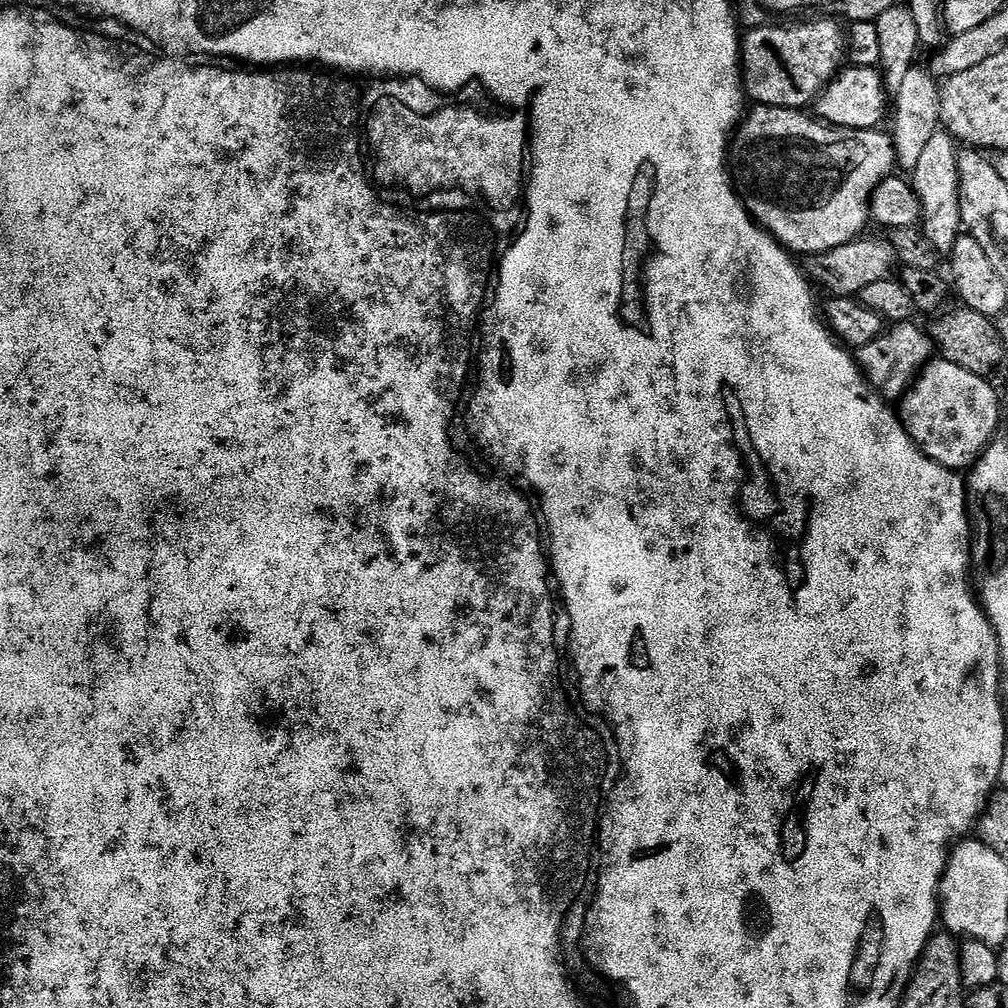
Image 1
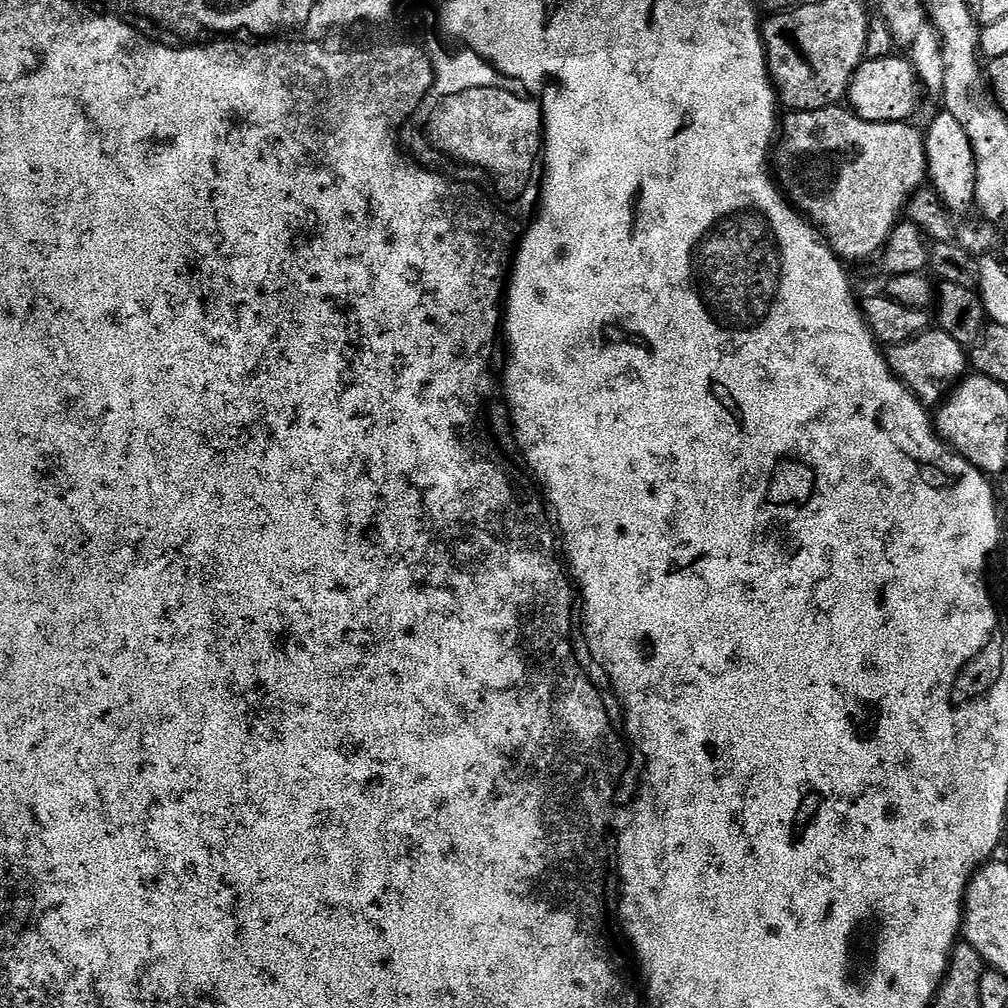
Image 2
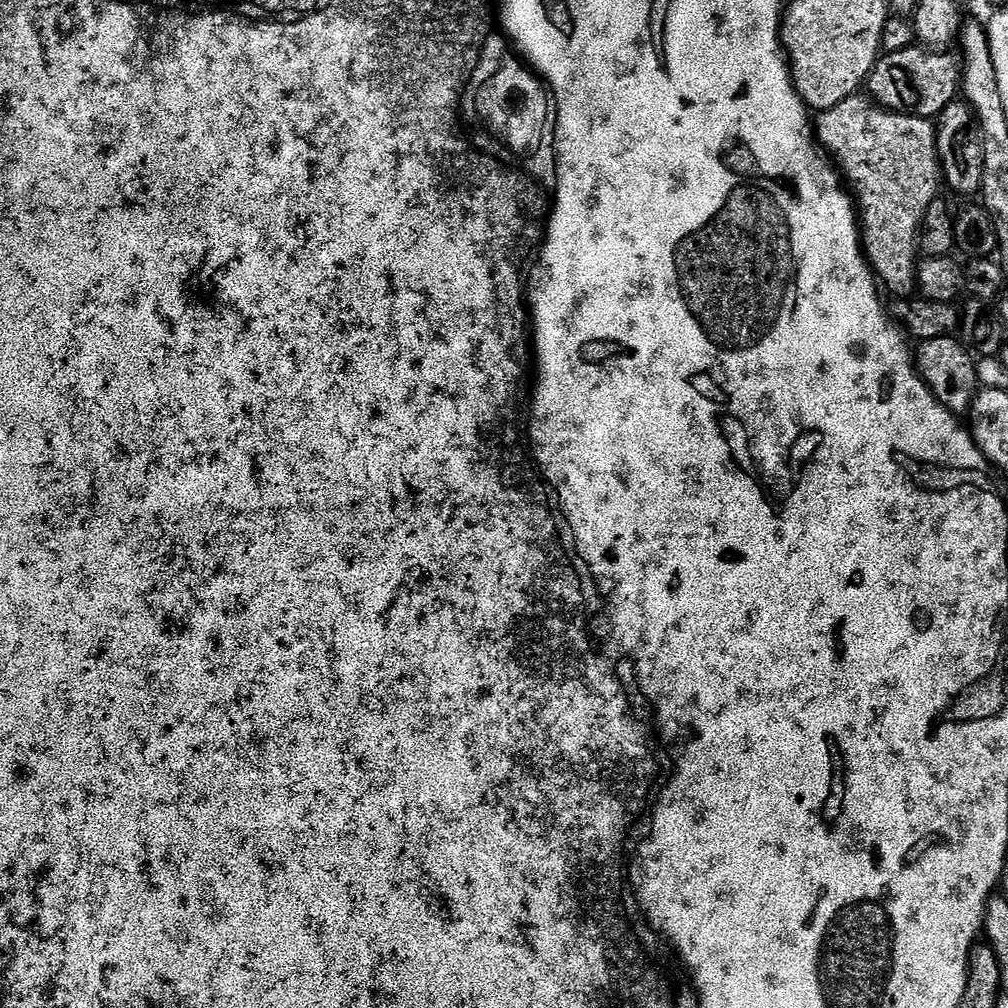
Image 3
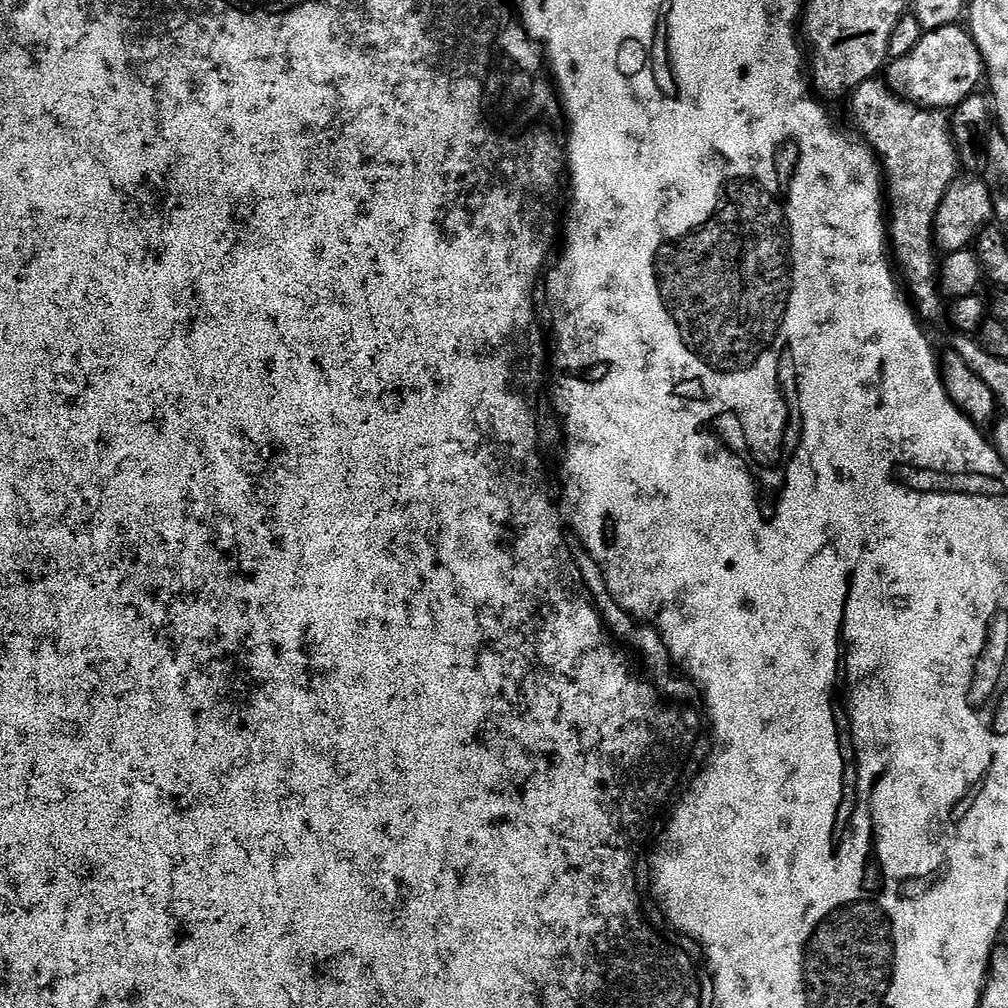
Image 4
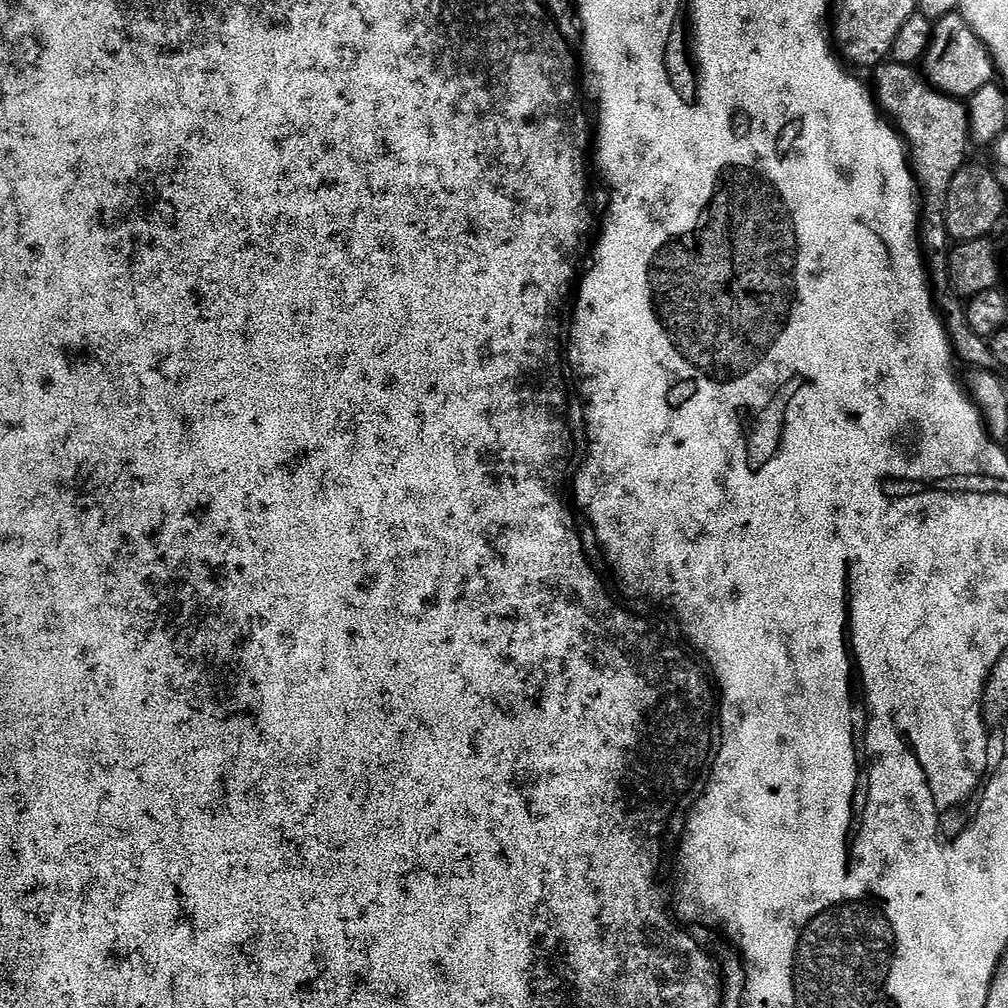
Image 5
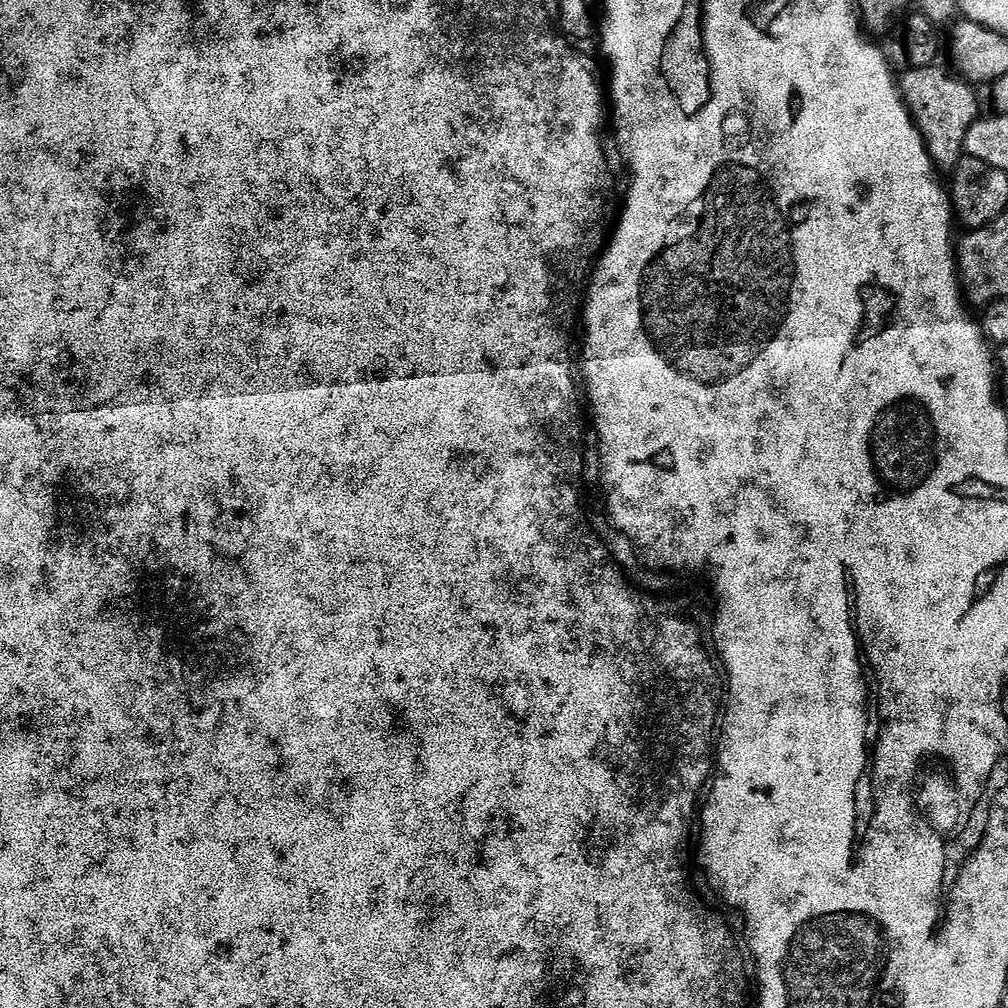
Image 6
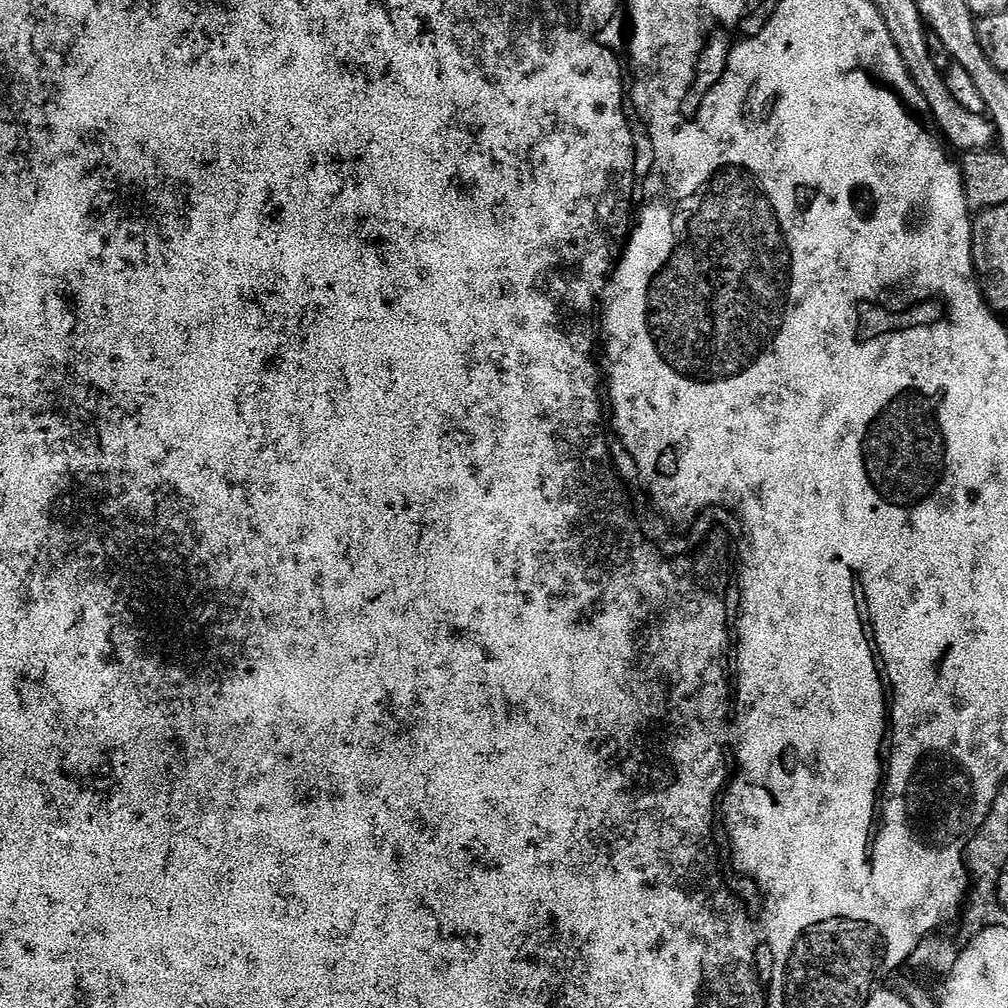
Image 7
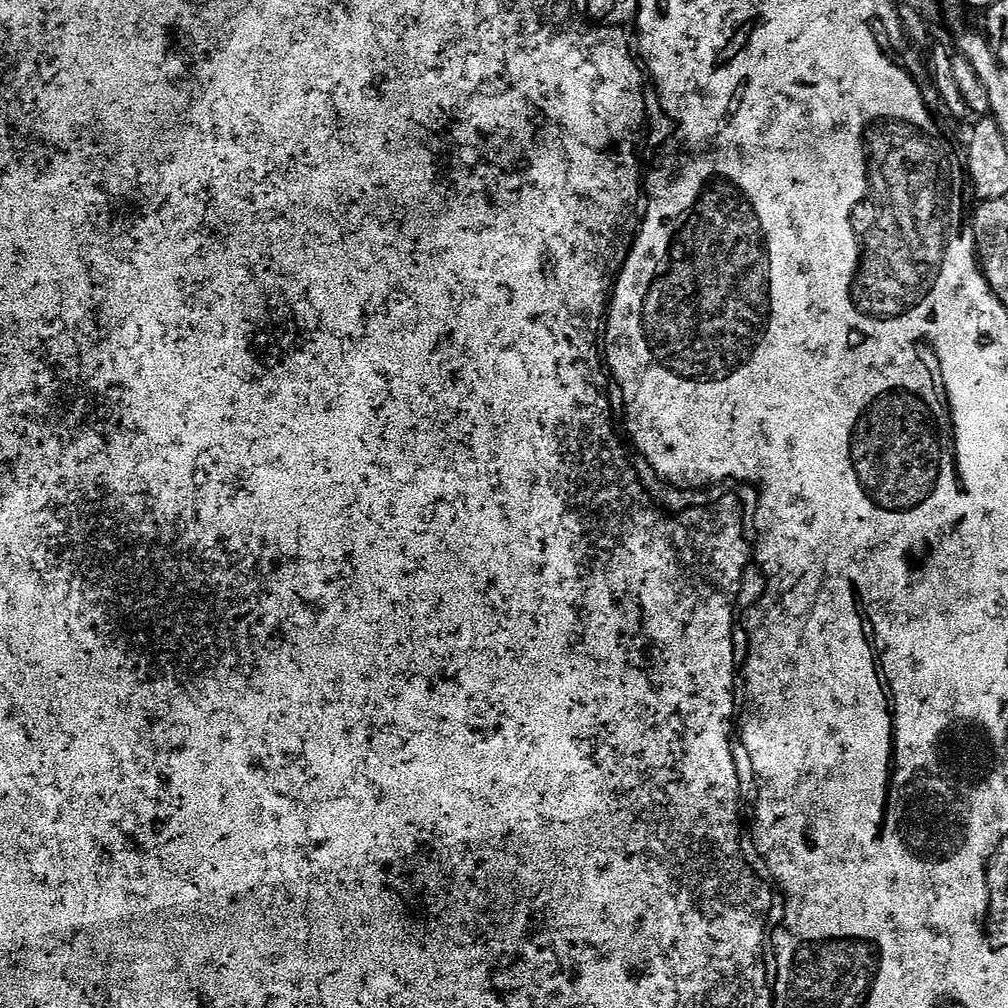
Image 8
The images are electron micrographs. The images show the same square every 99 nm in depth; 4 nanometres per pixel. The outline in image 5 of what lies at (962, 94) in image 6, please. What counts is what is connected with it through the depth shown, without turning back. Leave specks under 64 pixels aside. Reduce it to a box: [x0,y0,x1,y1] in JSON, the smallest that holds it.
[870,64,996,370]

